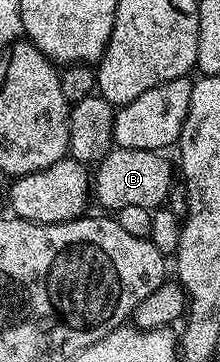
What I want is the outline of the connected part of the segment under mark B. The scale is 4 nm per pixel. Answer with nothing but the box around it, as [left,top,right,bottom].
[93,148,172,212]

